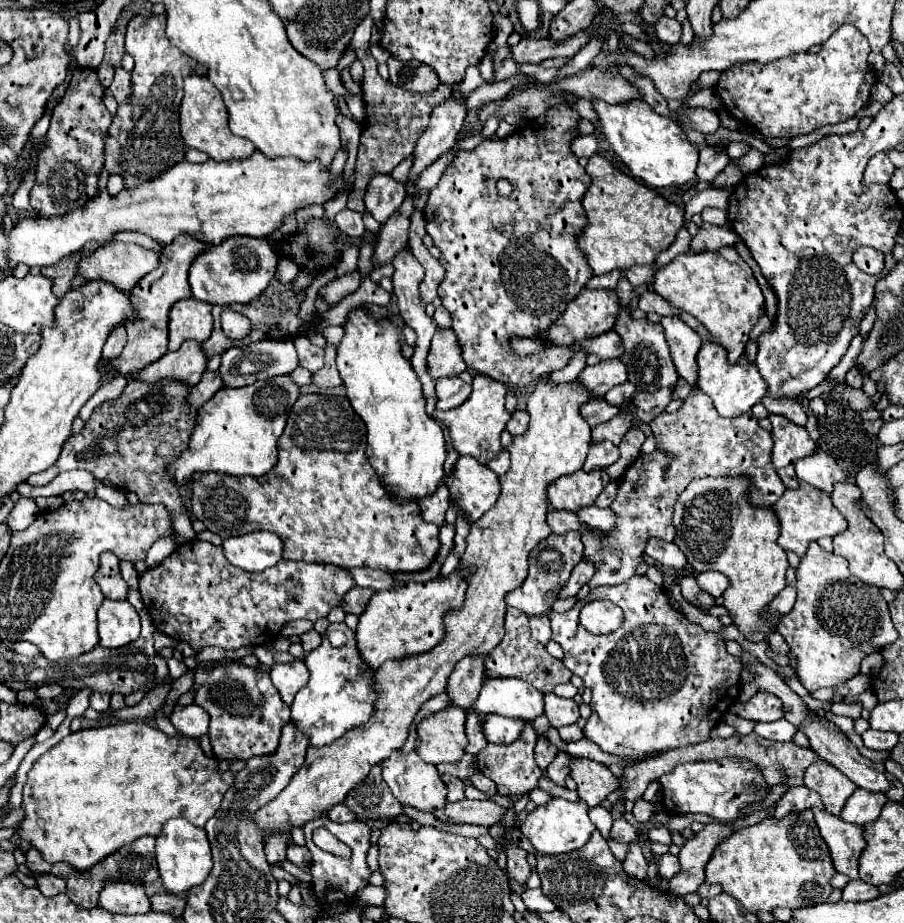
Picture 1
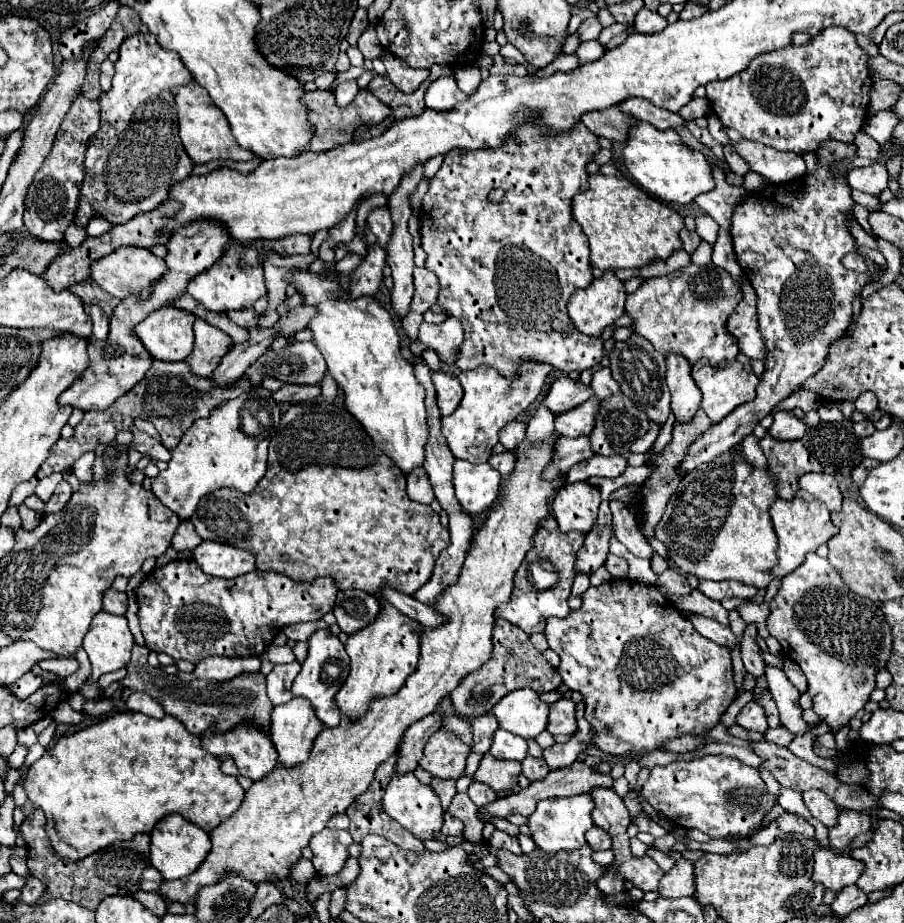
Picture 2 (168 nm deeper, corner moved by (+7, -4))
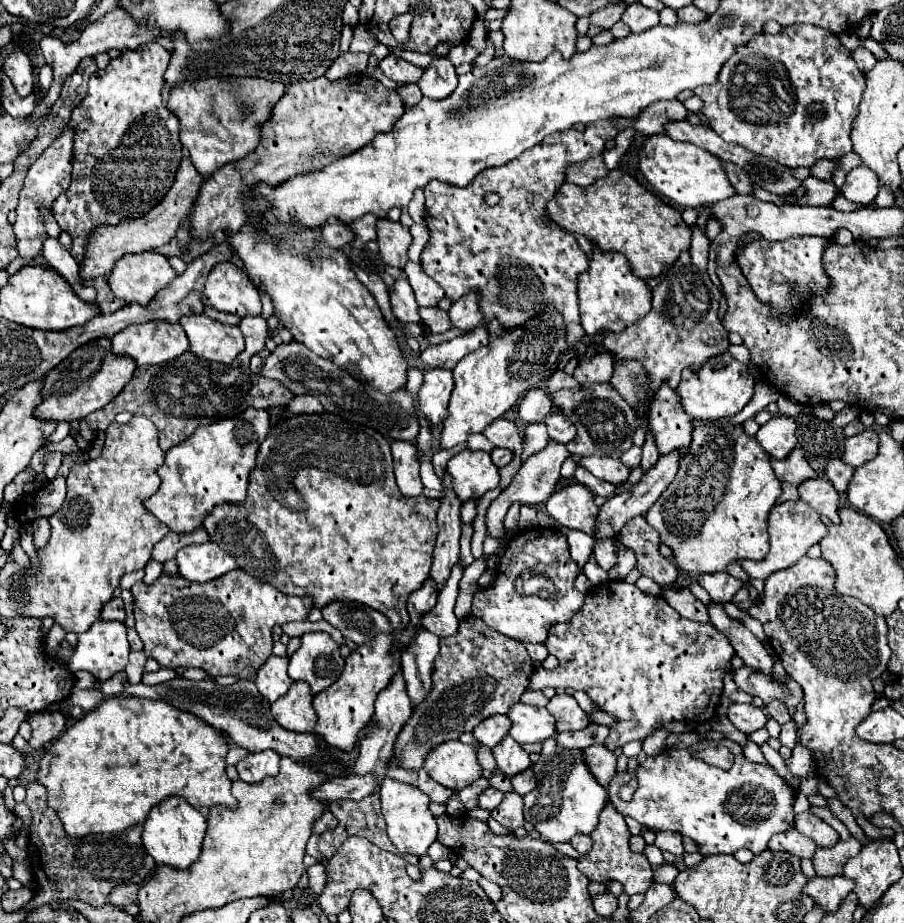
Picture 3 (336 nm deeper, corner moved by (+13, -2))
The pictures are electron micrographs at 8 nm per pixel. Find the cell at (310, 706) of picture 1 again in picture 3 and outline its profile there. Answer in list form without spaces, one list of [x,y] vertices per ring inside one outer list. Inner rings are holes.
[[[308,632],[302,636],[302,646],[290,658],[288,674],[294,682],[306,682],[312,696],[316,696],[338,680],[342,668],[344,658],[330,634]]]

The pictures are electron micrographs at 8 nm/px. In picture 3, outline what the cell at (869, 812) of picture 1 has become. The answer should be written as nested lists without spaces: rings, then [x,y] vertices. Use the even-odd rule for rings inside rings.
[[[850,834],[848,840],[838,840],[836,846],[832,846],[832,848],[818,848],[812,856],[816,874],[818,876],[842,874],[842,866],[846,864],[846,860],[856,856],[860,852],[860,848],[862,848],[862,844],[854,834]]]

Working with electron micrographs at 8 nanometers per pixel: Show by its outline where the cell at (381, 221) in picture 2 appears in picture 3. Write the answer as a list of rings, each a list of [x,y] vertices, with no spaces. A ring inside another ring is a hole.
[[[380,218],[376,222],[376,244],[384,264],[404,268],[404,264],[408,262],[406,250],[410,242],[412,242],[412,236],[408,228],[404,228],[402,224],[392,222],[388,218]]]

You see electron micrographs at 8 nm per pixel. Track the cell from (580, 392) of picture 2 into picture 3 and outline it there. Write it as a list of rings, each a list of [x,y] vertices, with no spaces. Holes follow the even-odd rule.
[[[534,388],[534,390],[526,392],[526,396],[520,400],[518,414],[524,422],[542,422],[550,414],[552,406],[554,406],[554,402],[552,402],[550,394],[546,394],[546,390]]]

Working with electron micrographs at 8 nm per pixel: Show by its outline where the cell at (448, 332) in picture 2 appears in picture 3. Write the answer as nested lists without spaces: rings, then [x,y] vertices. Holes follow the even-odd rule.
[[[470,292],[470,296],[462,296],[450,308],[450,324],[456,330],[470,330],[474,324],[482,322],[482,314],[478,312],[478,294]]]

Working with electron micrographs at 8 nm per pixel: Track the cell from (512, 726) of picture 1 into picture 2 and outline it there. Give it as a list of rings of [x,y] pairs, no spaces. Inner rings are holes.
[[[496,730],[490,754],[498,760],[516,760],[522,762],[528,756],[528,744],[524,738],[516,734],[508,734],[506,730]]]

